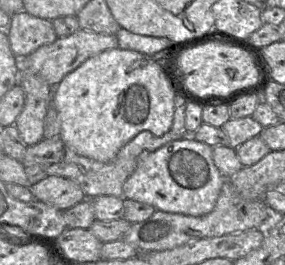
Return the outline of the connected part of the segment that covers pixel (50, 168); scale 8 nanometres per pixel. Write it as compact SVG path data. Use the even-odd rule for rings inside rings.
M172 130L163 136L155 136L149 131L142 131L125 144L112 161L103 163L77 154L62 141L60 136L55 136L50 139L42 139L35 145L27 146L20 162L24 167L38 166L48 176L60 176L72 180L81 187L87 199L98 196L123 197L123 185L134 172L139 155L143 152L155 151L163 145L180 138L183 138L181 134L175 134Z

